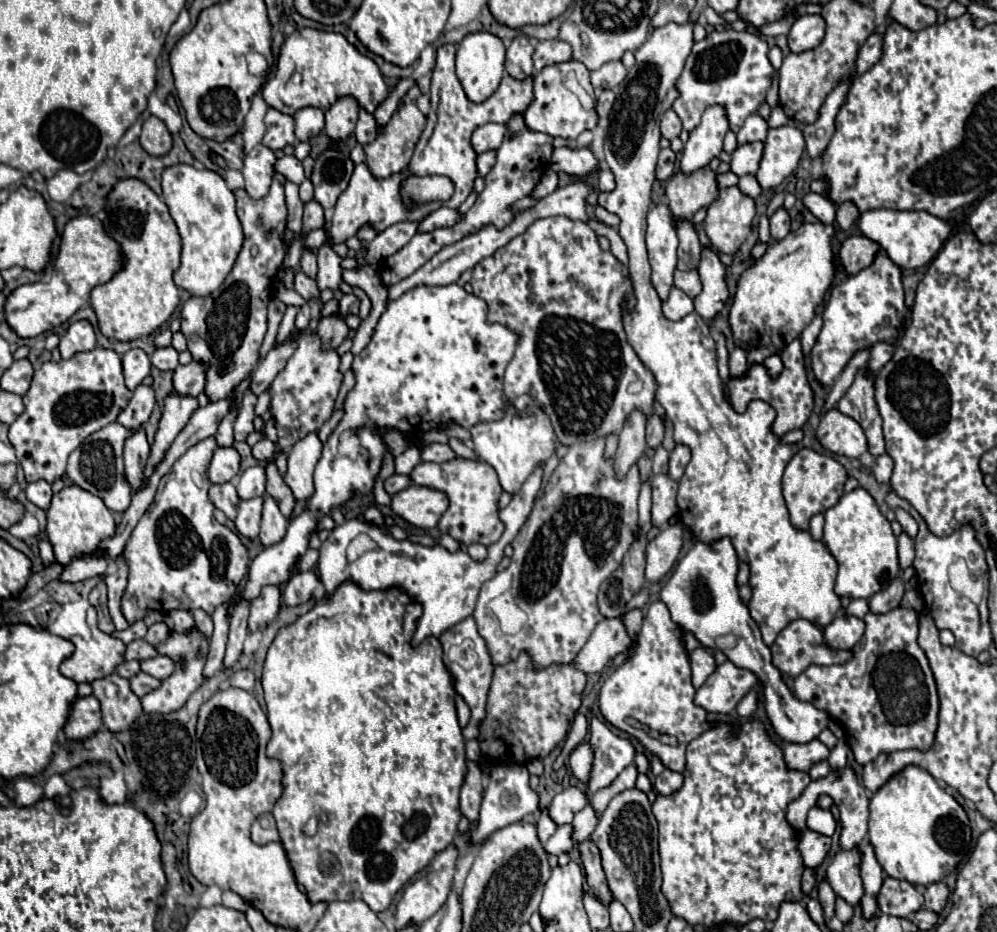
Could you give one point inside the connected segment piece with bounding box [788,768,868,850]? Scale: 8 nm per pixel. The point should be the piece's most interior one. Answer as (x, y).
(849, 795)

